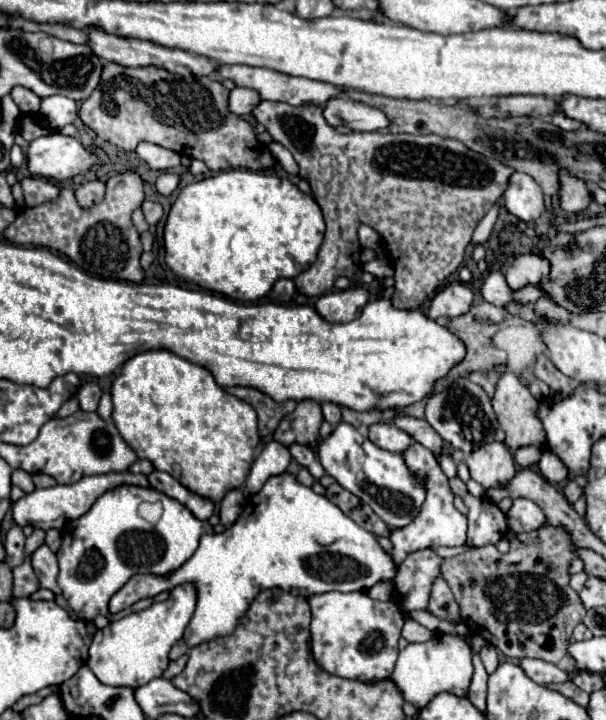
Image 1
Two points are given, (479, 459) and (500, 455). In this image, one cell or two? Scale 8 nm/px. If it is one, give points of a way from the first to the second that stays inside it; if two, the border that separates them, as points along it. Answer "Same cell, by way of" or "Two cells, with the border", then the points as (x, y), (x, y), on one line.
Same cell, by way of (494, 462)

